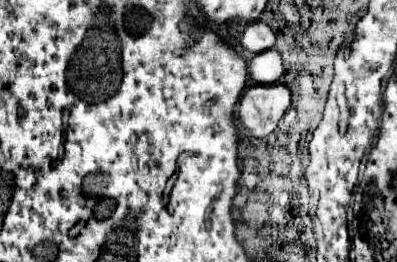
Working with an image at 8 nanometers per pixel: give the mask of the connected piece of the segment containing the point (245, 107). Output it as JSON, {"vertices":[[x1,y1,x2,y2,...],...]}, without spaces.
{"vertices":[[285,82,255,84,239,102,239,122,257,138,269,136,291,106,291,90]]}

